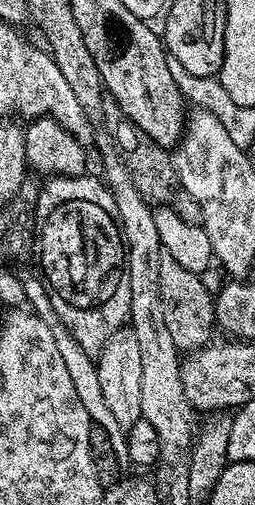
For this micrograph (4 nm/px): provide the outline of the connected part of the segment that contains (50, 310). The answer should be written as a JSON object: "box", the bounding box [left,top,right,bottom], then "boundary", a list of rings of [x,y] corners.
{"box":[23,274,129,463],"boundary":[[[36,274],[27,276],[23,281],[23,291],[32,304],[31,309],[38,317],[47,323],[47,327],[51,328],[51,333],[58,344],[59,355],[63,358],[63,363],[67,365],[67,371],[70,372],[71,381],[75,386],[75,393],[79,397],[80,403],[86,408],[90,422],[99,429],[102,429],[111,440],[111,445],[115,450],[116,458],[125,463],[129,461],[129,452],[127,451],[126,439],[128,434],[122,425],[116,422],[115,415],[107,410],[107,403],[104,402],[103,393],[100,390],[99,375],[96,362],[92,356],[83,351],[81,347],[74,341],[74,337],[66,331],[65,325],[55,314],[54,307],[51,306],[49,293],[45,290],[44,282],[40,276]]]}

